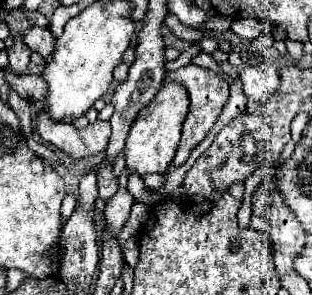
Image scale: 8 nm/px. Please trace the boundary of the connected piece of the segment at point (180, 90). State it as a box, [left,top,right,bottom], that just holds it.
[126,82,190,178]

